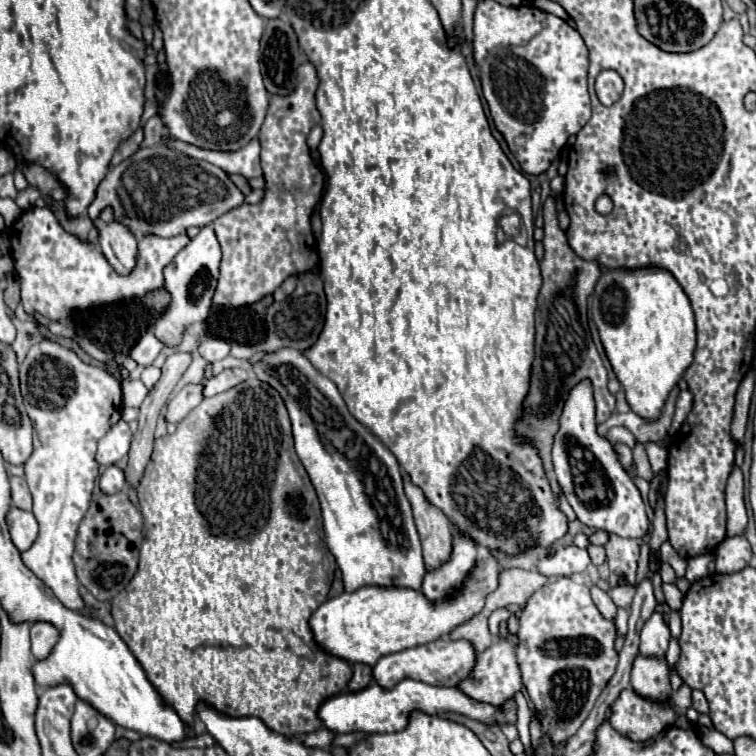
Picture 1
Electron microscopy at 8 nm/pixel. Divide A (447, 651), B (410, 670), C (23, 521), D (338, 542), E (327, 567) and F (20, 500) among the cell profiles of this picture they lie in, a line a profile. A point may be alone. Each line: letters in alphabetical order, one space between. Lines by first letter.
A B
C
D
E
F

